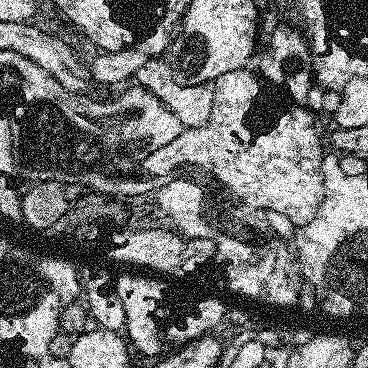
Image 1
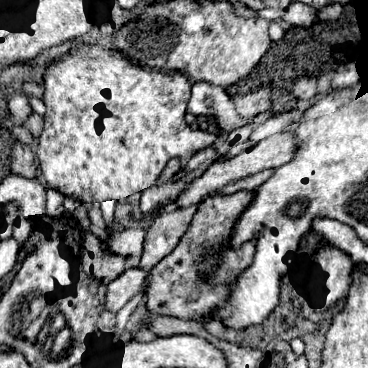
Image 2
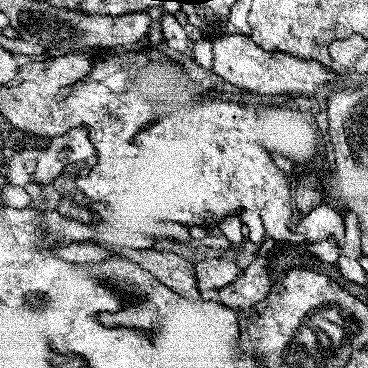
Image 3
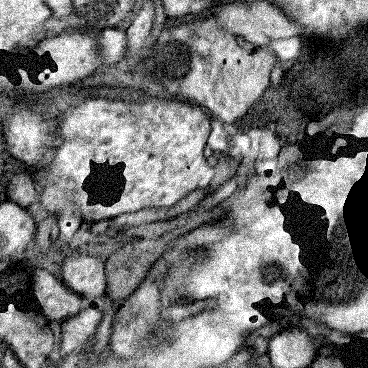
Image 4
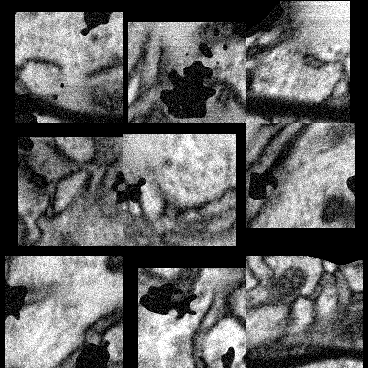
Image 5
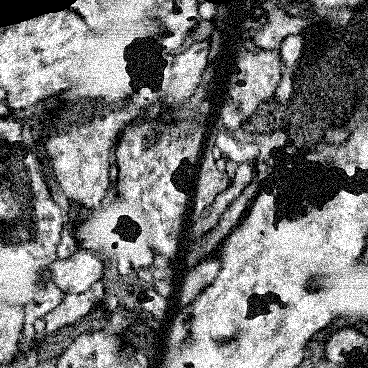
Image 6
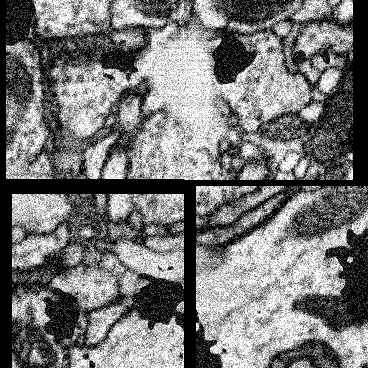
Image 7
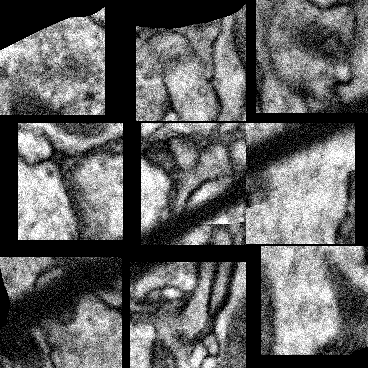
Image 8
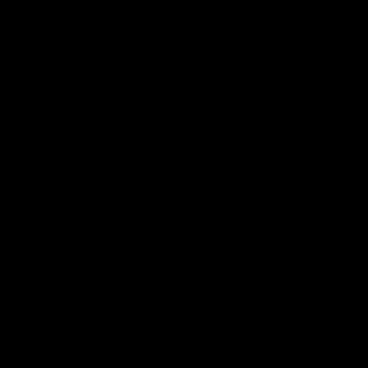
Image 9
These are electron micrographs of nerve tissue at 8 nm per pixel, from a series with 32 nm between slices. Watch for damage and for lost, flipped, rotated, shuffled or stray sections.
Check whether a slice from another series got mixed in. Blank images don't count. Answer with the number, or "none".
1

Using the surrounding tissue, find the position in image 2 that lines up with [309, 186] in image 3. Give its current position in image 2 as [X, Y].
[22, 156]

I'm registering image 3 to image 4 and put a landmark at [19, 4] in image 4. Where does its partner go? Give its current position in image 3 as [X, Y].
[269, 8]

